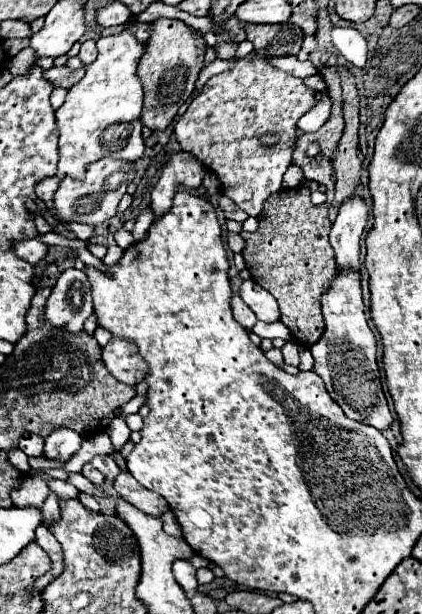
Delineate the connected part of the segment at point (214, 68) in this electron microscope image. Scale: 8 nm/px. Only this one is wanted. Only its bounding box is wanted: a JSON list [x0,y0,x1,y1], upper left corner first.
[193,60,235,94]

